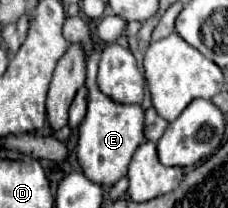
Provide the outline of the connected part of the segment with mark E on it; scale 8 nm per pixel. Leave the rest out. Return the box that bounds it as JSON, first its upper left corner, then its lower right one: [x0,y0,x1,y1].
[77,45,145,185]

